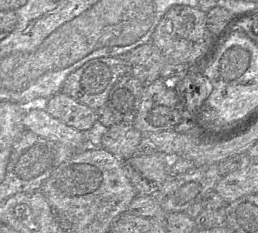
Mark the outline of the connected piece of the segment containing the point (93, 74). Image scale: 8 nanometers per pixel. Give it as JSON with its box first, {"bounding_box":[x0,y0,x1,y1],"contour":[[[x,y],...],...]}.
{"bounding_box":[61,57,127,110],"contour":[[[123,57],[89,60],[68,75],[61,91],[93,110],[106,105],[115,82],[127,73]]]}

